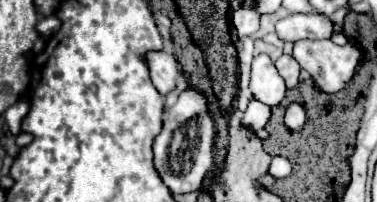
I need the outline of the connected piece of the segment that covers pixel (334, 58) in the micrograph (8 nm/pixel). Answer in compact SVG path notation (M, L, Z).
M300 40L294 44L294 58L316 80L322 92L342 90L356 72L360 48L352 42L338 46L332 40Z

